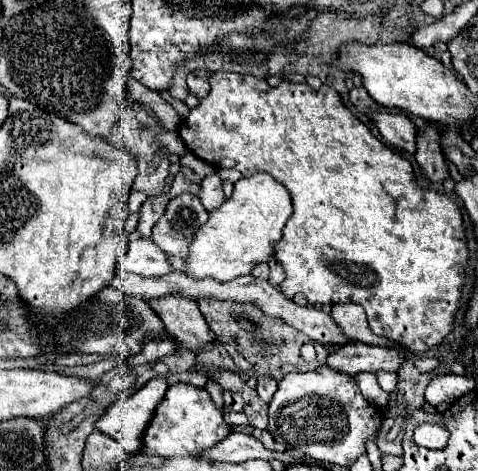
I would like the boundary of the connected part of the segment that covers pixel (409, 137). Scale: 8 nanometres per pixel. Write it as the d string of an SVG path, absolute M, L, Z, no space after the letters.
M371 114L371 120L379 128L381 136L393 146L403 152L415 154L417 146L417 130L413 122L405 114Z

